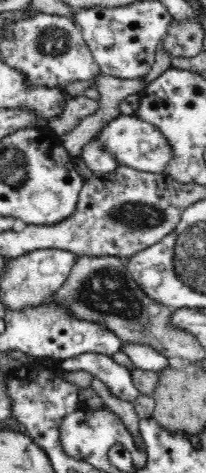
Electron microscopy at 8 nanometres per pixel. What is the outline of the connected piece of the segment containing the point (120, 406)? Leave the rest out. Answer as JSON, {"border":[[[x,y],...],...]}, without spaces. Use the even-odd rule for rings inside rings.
{"border":[[[93,379],[93,385],[91,385],[91,387],[93,387],[93,389],[97,391],[97,395],[103,399],[103,403],[107,405],[107,409],[109,409],[111,413],[115,413],[115,415],[123,421],[125,429],[129,431],[129,435],[131,435],[133,441],[135,441],[135,447],[137,447],[139,451],[147,453],[147,443],[145,443],[143,435],[141,435],[141,421],[139,421],[139,417],[137,417],[137,413],[135,413],[133,403],[131,403],[131,401],[123,401],[121,397],[117,397],[101,379]]]}

